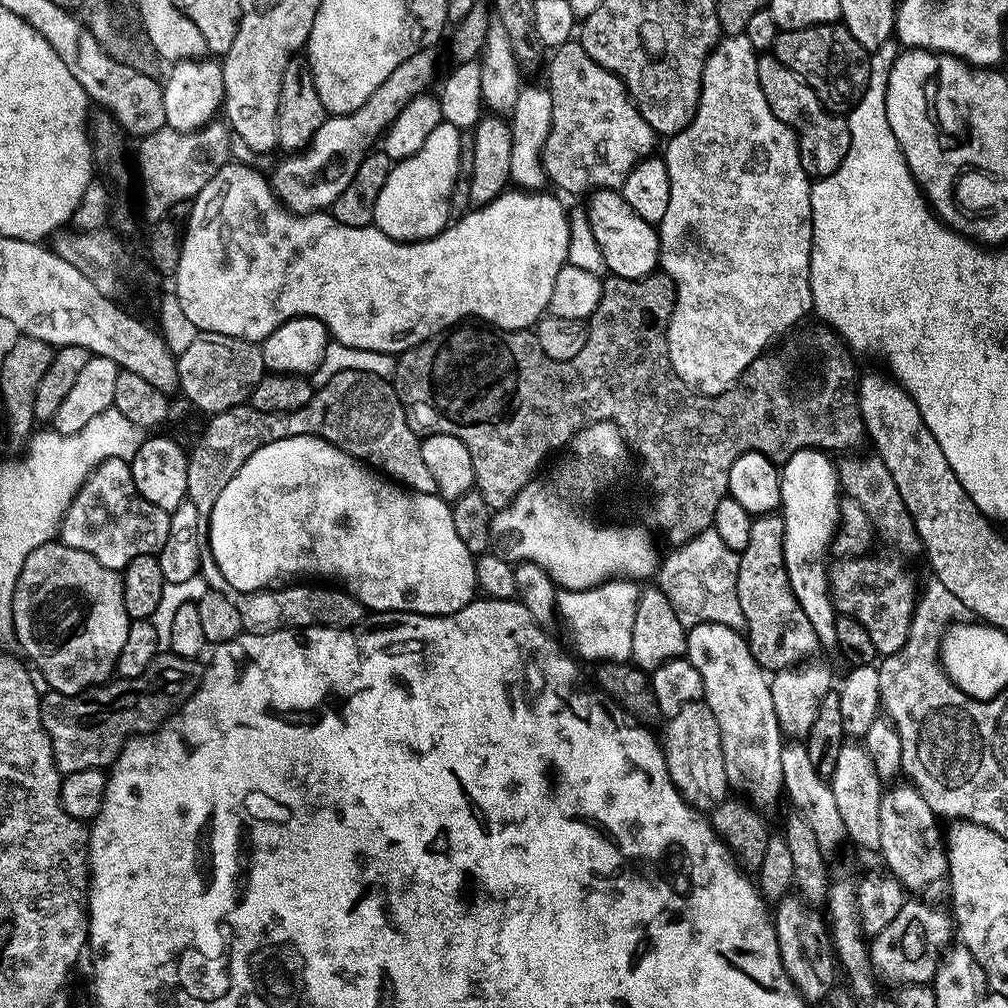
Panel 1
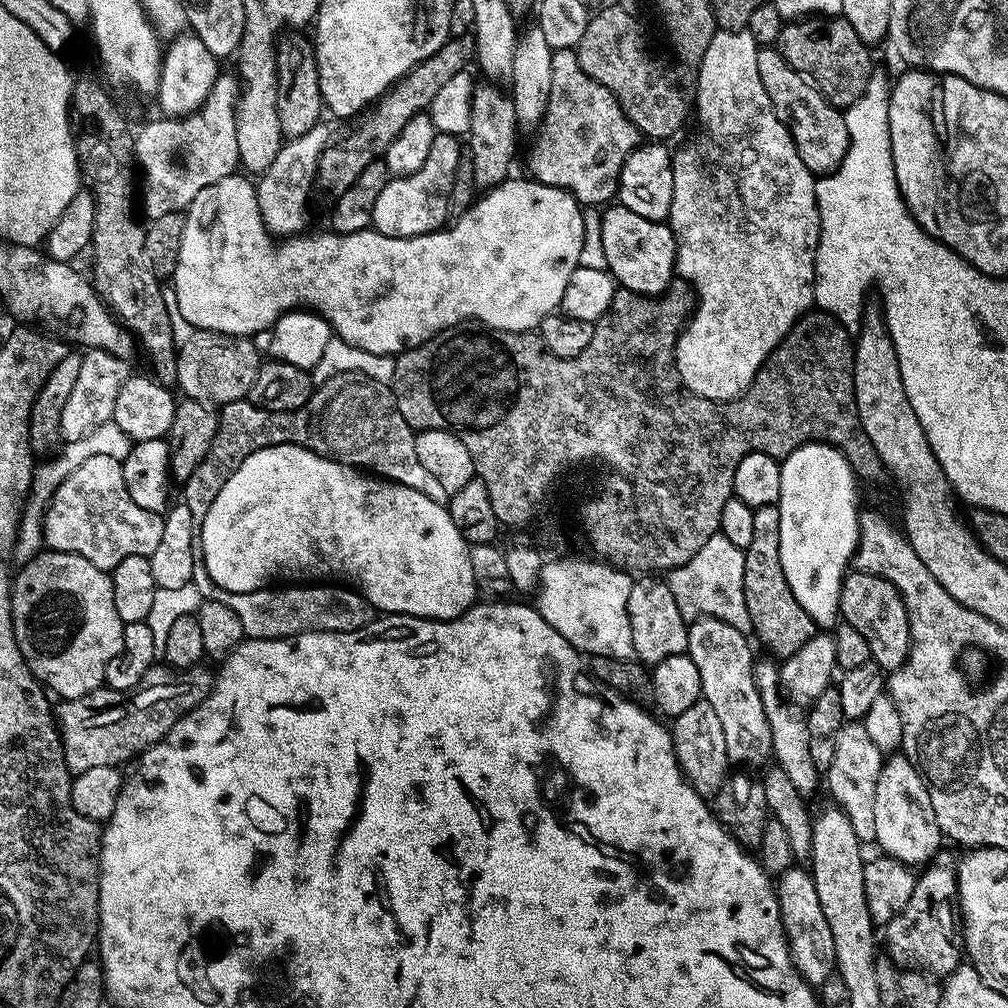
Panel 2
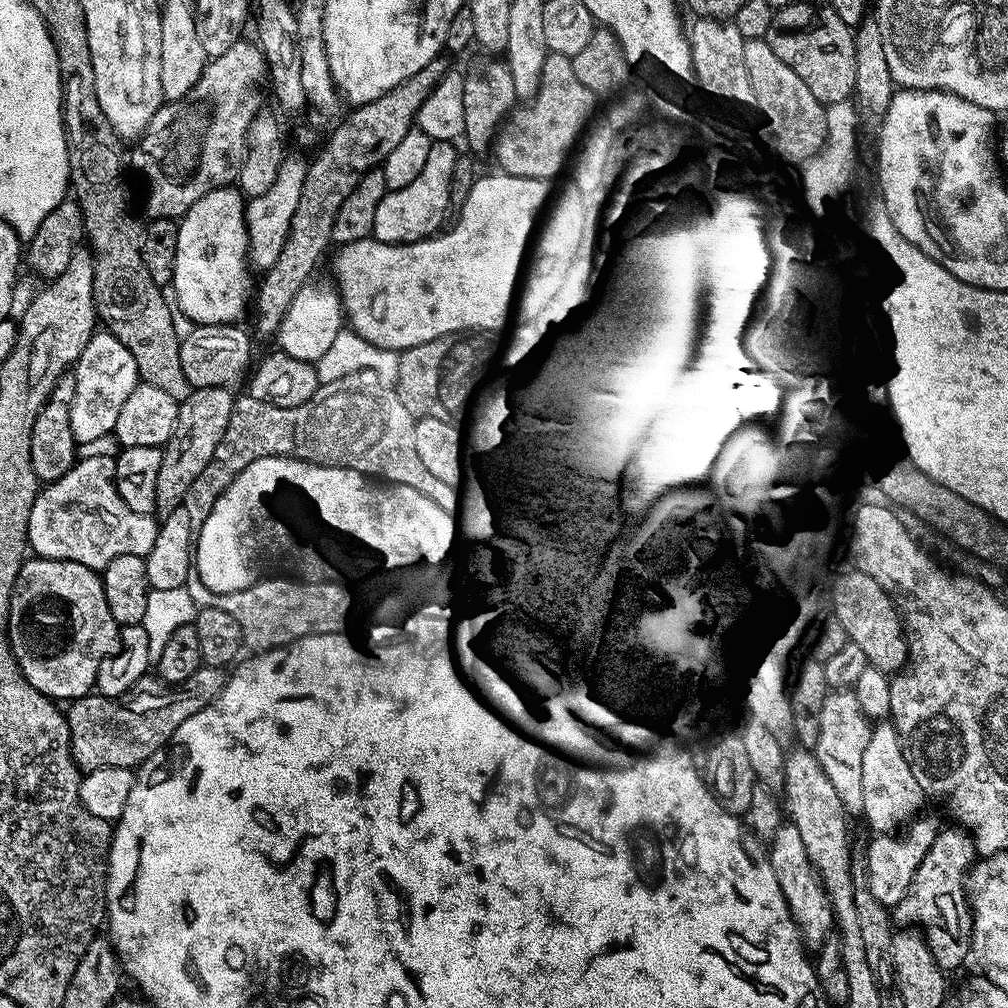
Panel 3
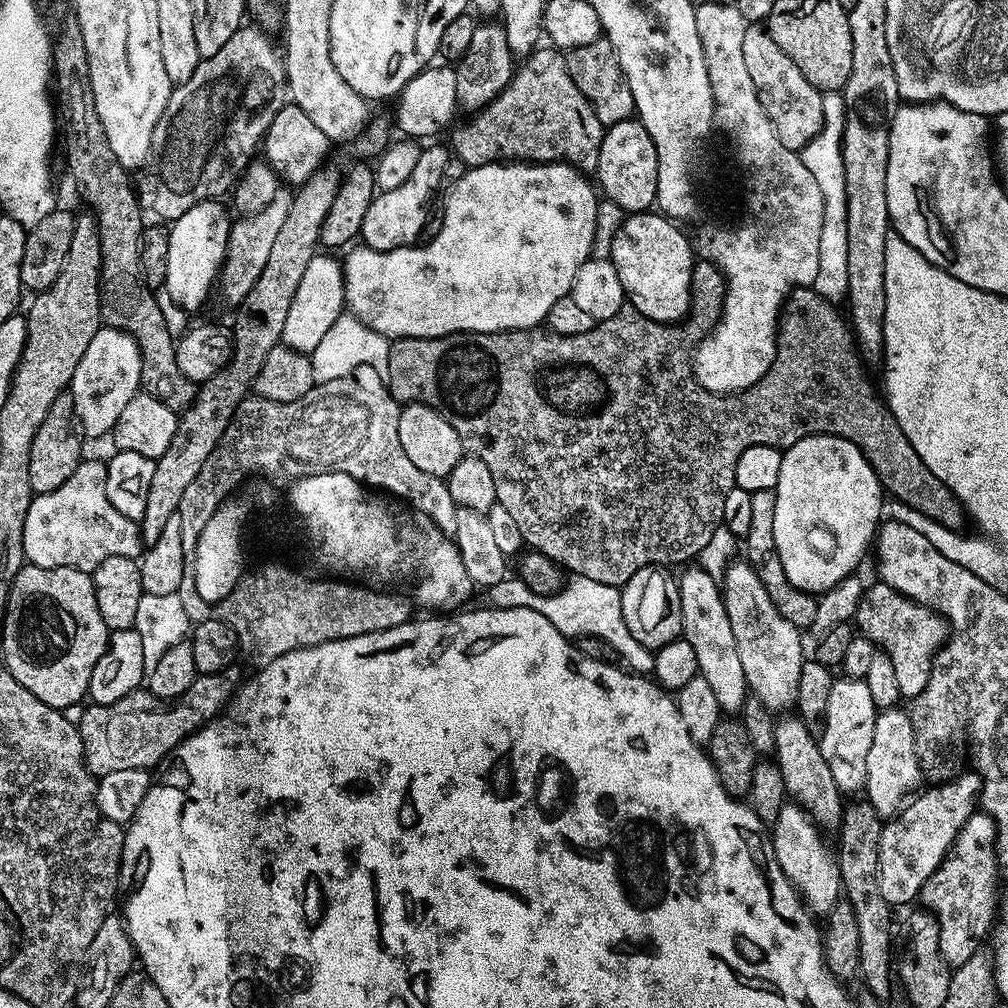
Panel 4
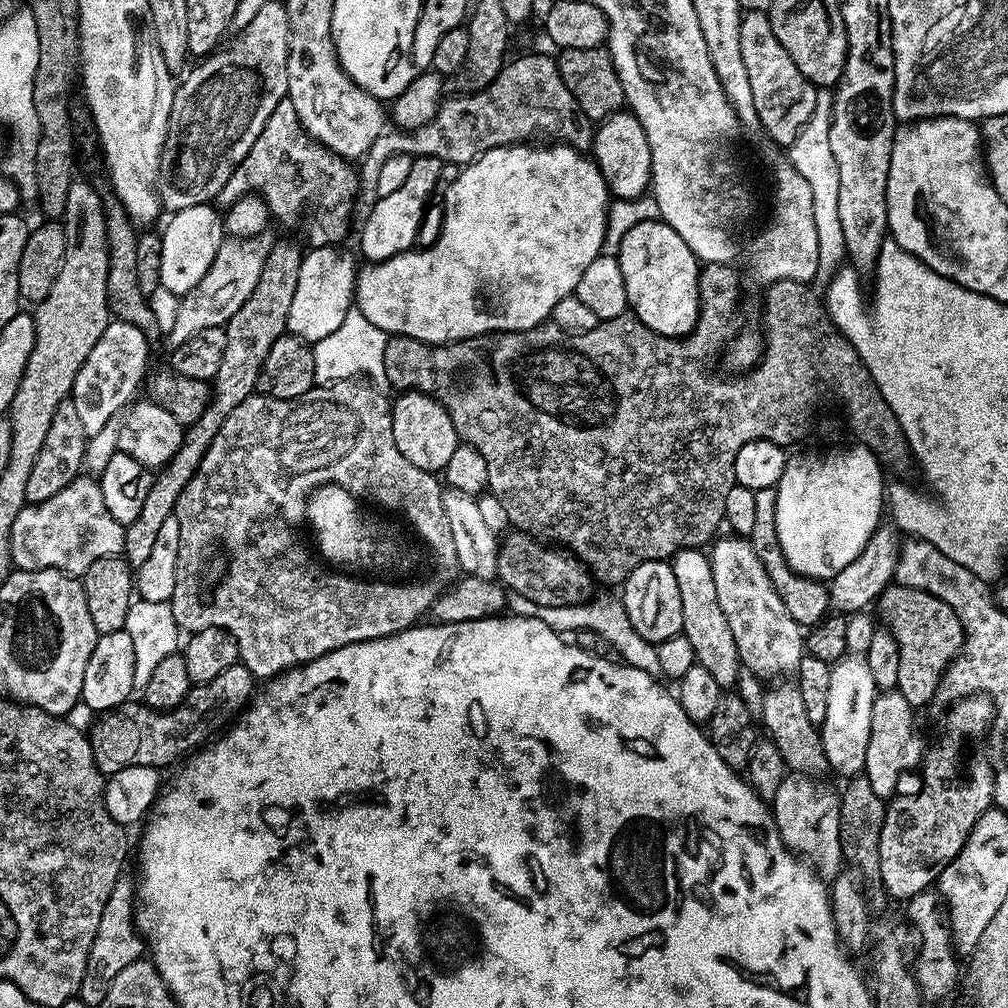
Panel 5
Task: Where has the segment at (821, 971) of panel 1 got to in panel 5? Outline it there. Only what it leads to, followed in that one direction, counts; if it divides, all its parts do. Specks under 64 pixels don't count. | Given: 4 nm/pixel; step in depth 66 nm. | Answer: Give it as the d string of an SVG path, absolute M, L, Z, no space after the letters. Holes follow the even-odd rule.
M803 774L785 775L782 786L778 786L778 794L774 794L770 801L770 807L778 834L789 852L811 864L821 880L830 882L845 863L840 845L840 792L820 780L823 779Z

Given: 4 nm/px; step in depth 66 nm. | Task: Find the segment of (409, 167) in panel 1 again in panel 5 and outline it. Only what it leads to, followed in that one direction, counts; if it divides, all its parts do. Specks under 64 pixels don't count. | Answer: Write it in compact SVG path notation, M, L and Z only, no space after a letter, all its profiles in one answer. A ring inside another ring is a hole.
M417 156L410 166L406 182L394 190L394 194L379 197L371 208L367 209L364 225L360 228L360 252L365 261L379 262L389 260L398 254L409 251L420 232L420 223L424 220L424 207L440 180L442 162L433 156Z

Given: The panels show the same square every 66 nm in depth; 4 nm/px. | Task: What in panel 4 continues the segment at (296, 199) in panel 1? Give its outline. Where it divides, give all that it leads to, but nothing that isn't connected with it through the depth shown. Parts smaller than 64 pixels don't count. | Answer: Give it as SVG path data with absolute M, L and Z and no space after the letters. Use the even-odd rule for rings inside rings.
M281 190L276 193L276 197L266 210L258 210L243 218L235 219L232 223L231 234L228 236L227 254L224 256L224 264L218 277L218 294L220 292L223 300L238 306L245 300L246 294L250 292L254 282L262 274L263 267L266 266L267 256L271 253L272 243L278 230L282 230L282 222L286 222L286 210L290 199L289 193Z

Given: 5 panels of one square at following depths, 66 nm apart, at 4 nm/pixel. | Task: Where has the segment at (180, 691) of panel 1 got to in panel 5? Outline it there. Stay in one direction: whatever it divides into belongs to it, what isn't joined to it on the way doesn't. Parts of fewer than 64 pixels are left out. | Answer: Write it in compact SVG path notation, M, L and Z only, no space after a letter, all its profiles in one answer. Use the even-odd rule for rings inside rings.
M238 662L222 670L218 678L193 686L184 703L171 712L155 712L143 702L129 702L103 713L90 729L96 764L101 772L111 774L126 770L126 766L150 766L160 770L163 764L187 757L193 750L207 745L225 725L239 717L254 695L252 683L252 672Z

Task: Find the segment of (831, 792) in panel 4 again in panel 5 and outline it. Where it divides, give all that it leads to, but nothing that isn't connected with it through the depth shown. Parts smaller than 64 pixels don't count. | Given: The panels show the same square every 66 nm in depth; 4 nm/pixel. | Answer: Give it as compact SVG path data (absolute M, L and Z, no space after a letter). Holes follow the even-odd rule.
M781 679L765 691L760 718L763 731L764 728L768 731L765 732L767 739L772 740L774 746L778 746L778 750L782 750L785 769L810 777L829 771L828 759L822 750L819 727L814 722L810 722L802 702L802 694L791 679Z

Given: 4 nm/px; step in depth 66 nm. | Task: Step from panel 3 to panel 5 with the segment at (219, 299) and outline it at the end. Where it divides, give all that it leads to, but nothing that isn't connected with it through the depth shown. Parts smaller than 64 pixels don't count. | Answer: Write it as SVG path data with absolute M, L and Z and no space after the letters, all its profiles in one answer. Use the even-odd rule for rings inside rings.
M211 203L183 208L169 215L164 237L160 240L160 278L158 284L170 290L176 298L184 296L202 281L210 270L218 248L222 246L226 233L224 217L212 209Z

